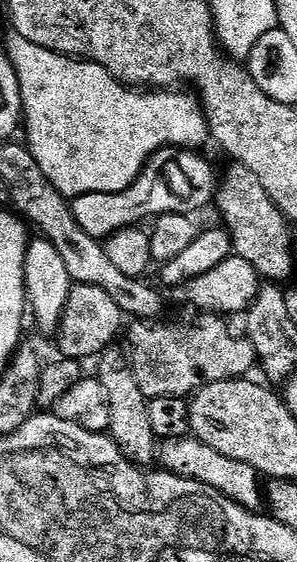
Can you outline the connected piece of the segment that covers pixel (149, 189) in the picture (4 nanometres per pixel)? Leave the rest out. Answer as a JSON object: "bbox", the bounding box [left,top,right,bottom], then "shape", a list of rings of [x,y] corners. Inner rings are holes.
{"bbox":[78,148,218,240],"shape":[[[165,148],[156,151],[144,164],[140,175],[125,190],[113,194],[90,192],[81,194],[78,202],[88,209],[88,222],[83,223],[87,234],[107,240],[120,230],[139,227],[161,214],[195,215],[195,210],[213,205],[218,185],[218,170],[192,148]]]}

